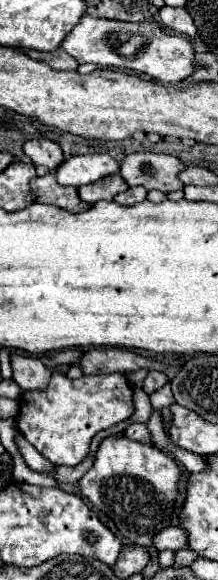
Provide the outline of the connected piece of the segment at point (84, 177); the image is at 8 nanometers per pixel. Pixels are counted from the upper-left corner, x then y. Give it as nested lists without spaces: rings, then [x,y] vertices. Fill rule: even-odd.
[[[76,155],[66,161],[56,169],[54,177],[60,185],[64,187],[82,187],[88,183],[94,183],[106,175],[118,173],[120,165],[108,157],[108,155]]]

